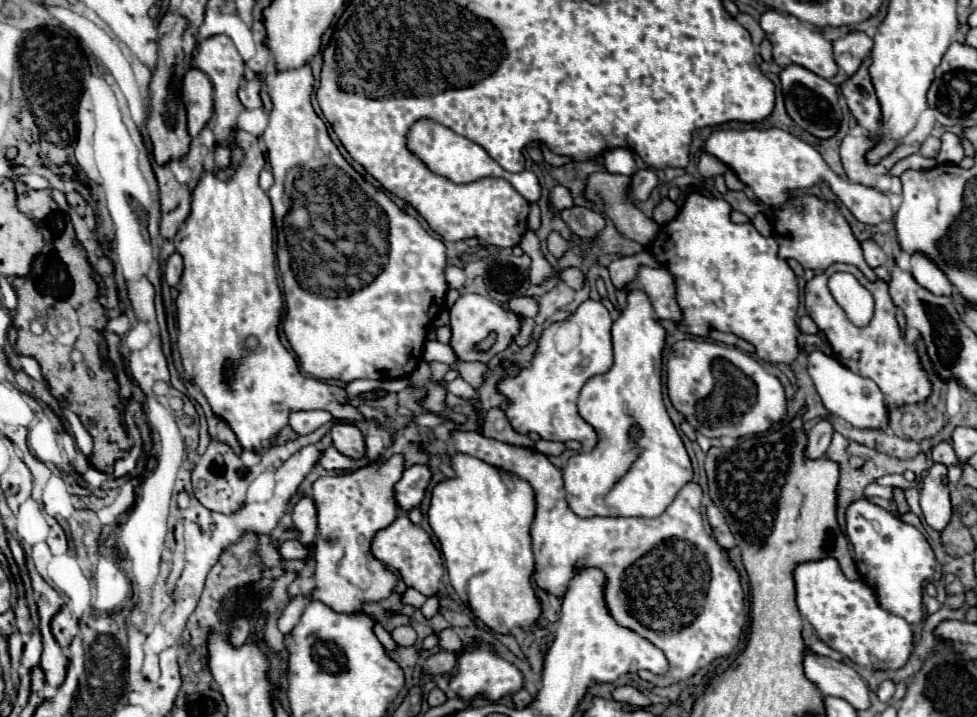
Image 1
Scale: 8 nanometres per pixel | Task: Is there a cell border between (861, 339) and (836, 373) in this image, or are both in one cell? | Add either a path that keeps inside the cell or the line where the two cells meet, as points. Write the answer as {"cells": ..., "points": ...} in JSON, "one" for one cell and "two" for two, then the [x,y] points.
{"cells":"two","points":[[834,356],[839,363],[851,369],[852,372],[861,375],[861,377],[872,379],[883,392],[886,406],[889,409]]}

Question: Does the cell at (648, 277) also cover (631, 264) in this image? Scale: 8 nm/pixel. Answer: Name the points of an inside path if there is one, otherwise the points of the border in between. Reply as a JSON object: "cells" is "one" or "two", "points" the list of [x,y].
{"cells":"two","points":[[635,282],[639,267],[650,266],[655,269],[661,266]]}

